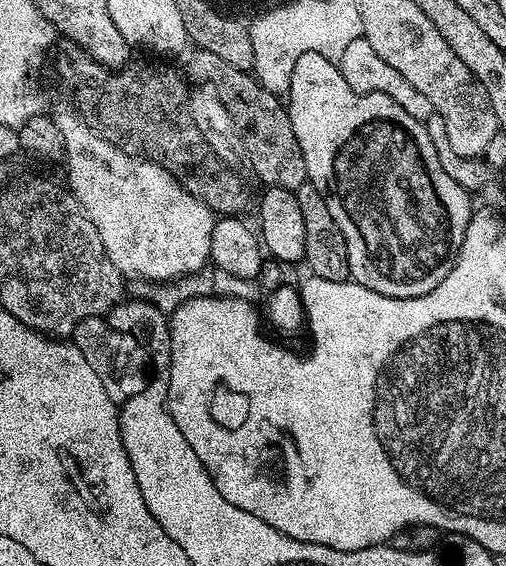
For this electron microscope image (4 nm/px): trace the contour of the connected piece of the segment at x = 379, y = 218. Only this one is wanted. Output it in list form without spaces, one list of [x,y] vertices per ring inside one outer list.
[[[304,52],[292,68],[288,109],[292,120],[292,132],[300,140],[300,152],[304,152],[306,176],[324,196],[336,228],[344,232],[344,244],[348,244],[350,278],[372,292],[380,292],[389,298],[419,298],[454,267],[464,232],[470,223],[471,195],[444,168],[440,168],[440,156],[432,148],[432,140],[426,131],[426,123],[418,122],[396,100],[388,100],[383,94],[361,94],[344,81],[337,65],[320,52]]]

